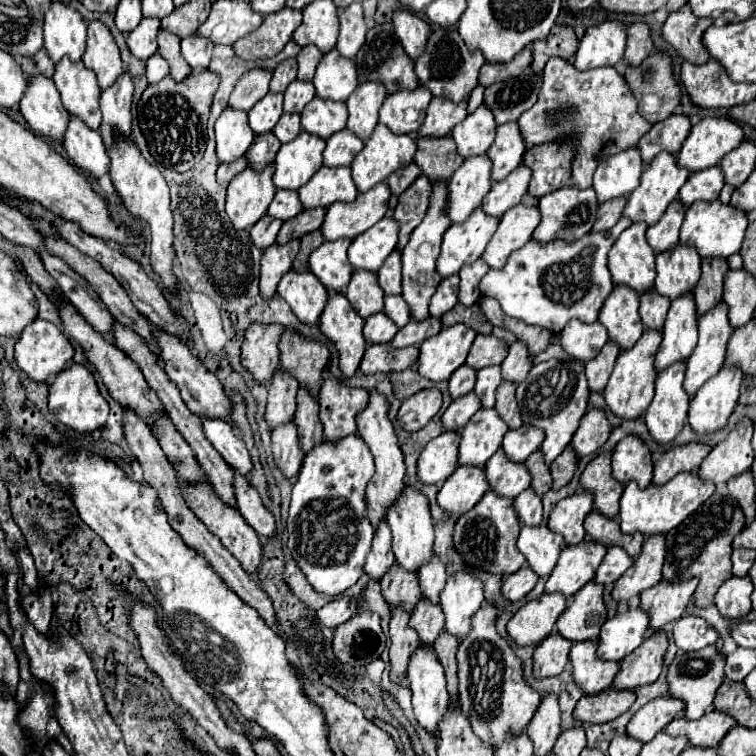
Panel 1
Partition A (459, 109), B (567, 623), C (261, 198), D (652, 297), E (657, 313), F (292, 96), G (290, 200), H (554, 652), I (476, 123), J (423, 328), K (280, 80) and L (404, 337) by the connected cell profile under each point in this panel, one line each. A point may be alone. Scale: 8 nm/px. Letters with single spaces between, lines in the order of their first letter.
A
B
C
D E
F
G
H
I
J L
K

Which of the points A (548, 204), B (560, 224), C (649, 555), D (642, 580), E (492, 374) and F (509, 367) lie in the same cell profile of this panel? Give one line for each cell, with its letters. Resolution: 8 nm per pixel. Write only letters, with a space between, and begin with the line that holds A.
A B
C D
E
F

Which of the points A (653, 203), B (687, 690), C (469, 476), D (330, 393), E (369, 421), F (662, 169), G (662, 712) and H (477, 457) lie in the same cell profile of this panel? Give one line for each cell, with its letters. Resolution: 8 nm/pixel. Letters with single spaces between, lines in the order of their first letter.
A F
B
C
D
E
G
H

